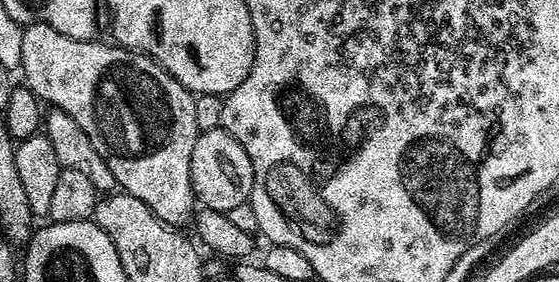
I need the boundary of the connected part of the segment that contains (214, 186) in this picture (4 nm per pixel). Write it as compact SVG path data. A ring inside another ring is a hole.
M222 126L200 132L193 146L191 188L195 191L196 201L204 209L227 213L233 210L233 206L248 203L254 185L253 162L237 138L230 136Z

